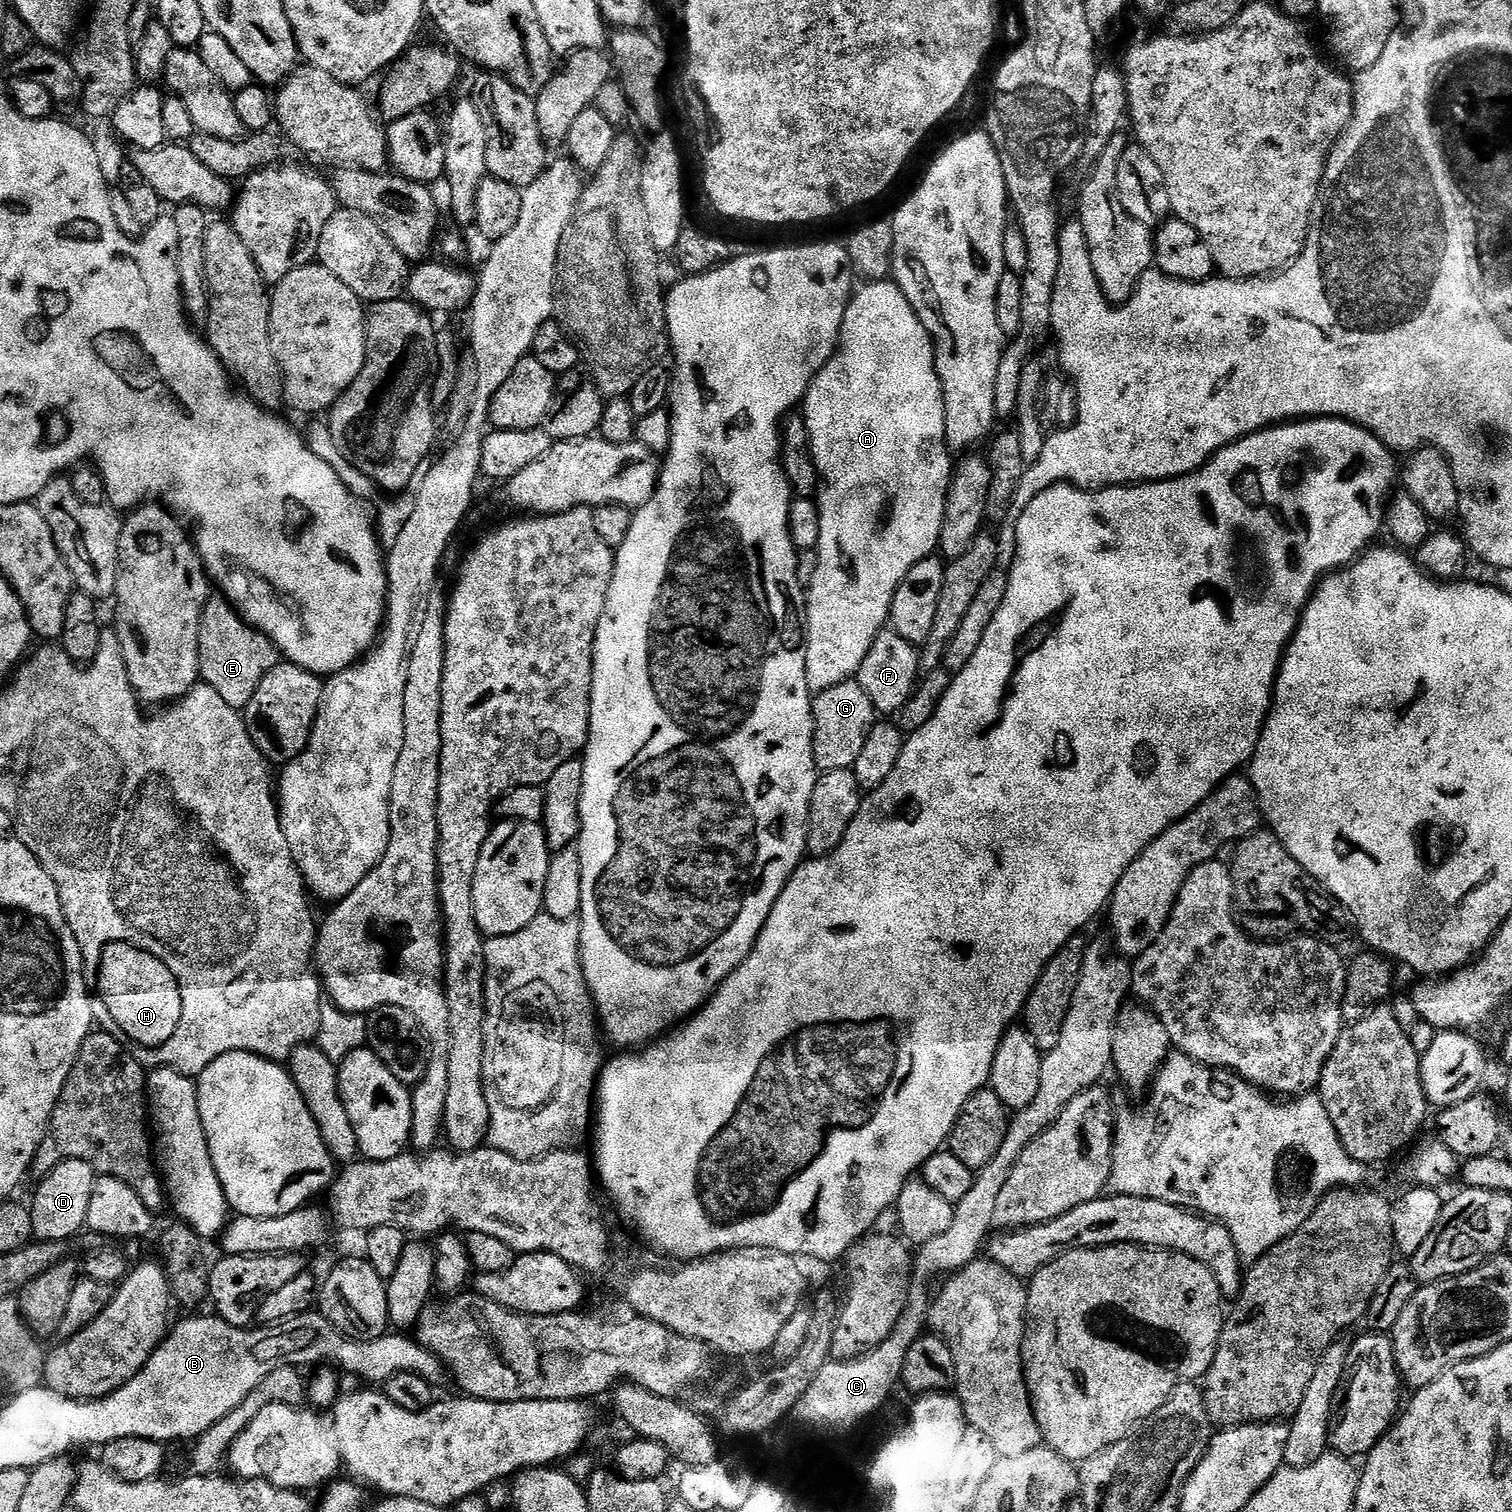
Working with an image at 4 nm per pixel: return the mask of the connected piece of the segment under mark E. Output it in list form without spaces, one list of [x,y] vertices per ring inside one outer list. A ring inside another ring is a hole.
[[[209,595],[202,610],[200,619],[200,633],[198,634],[198,658],[200,659],[200,680],[214,686],[214,691],[226,702],[226,706],[242,710],[254,698],[254,690],[258,690],[258,682],[274,670],[274,666],[281,663],[280,651],[272,645],[272,640],[261,635],[256,628],[241,619],[239,613],[223,596]]]

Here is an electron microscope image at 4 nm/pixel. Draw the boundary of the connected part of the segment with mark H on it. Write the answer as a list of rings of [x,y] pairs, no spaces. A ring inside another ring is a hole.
[[[110,943],[98,957],[98,992],[115,1024],[144,1050],[160,1048],[174,1036],[182,1018],[182,996],[177,980],[158,958],[128,943]]]

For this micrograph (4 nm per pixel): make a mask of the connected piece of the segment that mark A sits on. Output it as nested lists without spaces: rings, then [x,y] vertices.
[[[877,280],[875,282],[868,282],[863,285],[864,289],[857,291],[855,295],[848,301],[848,309],[844,315],[844,324],[840,327],[840,339],[836,345],[836,351],[833,352],[832,357],[824,363],[824,368],[821,372],[817,372],[812,378],[812,384],[808,387],[808,392],[802,401],[802,409],[804,408],[804,428],[808,431],[806,435],[807,451],[812,453],[812,461],[816,463],[816,475],[819,480],[818,491],[814,496],[814,503],[816,505],[816,512],[820,516],[820,533],[818,534],[818,542],[815,546],[816,565],[814,566],[814,576],[809,584],[806,586],[808,592],[808,609],[803,609],[802,624],[806,629],[804,634],[804,657],[806,658],[806,682],[808,688],[815,694],[822,690],[830,690],[830,686],[838,686],[843,680],[851,680],[855,677],[856,672],[862,666],[862,658],[866,658],[866,654],[870,650],[870,646],[874,642],[874,638],[882,631],[885,631],[886,625],[889,623],[888,612],[892,609],[894,602],[894,594],[898,590],[898,586],[902,582],[902,578],[906,578],[906,574],[910,574],[910,570],[918,562],[929,559],[940,547],[940,535],[942,534],[942,518],[946,510],[946,494],[948,493],[948,483],[952,481],[952,469],[954,467],[954,456],[948,447],[948,442],[944,438],[944,391],[940,385],[940,379],[936,373],[936,357],[934,355],[934,345],[924,330],[920,319],[916,317],[916,312],[910,306],[908,299],[904,297],[904,291],[894,283],[888,280]]]

